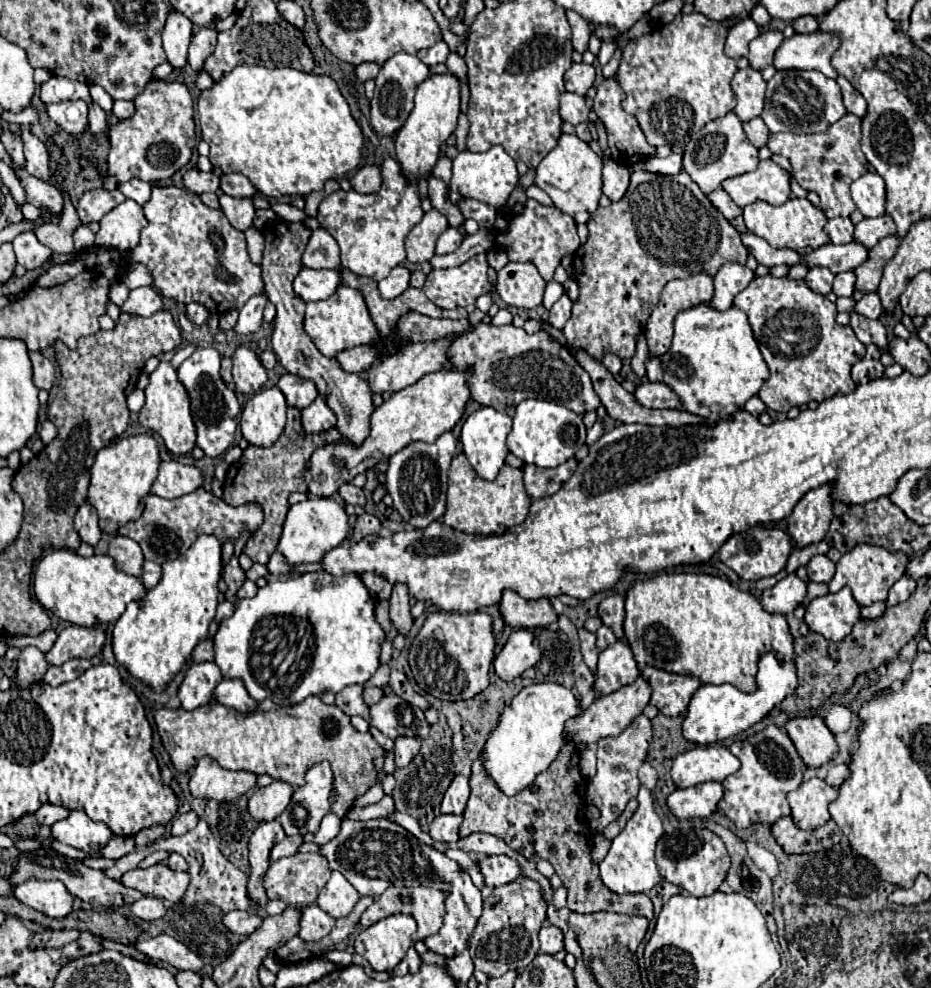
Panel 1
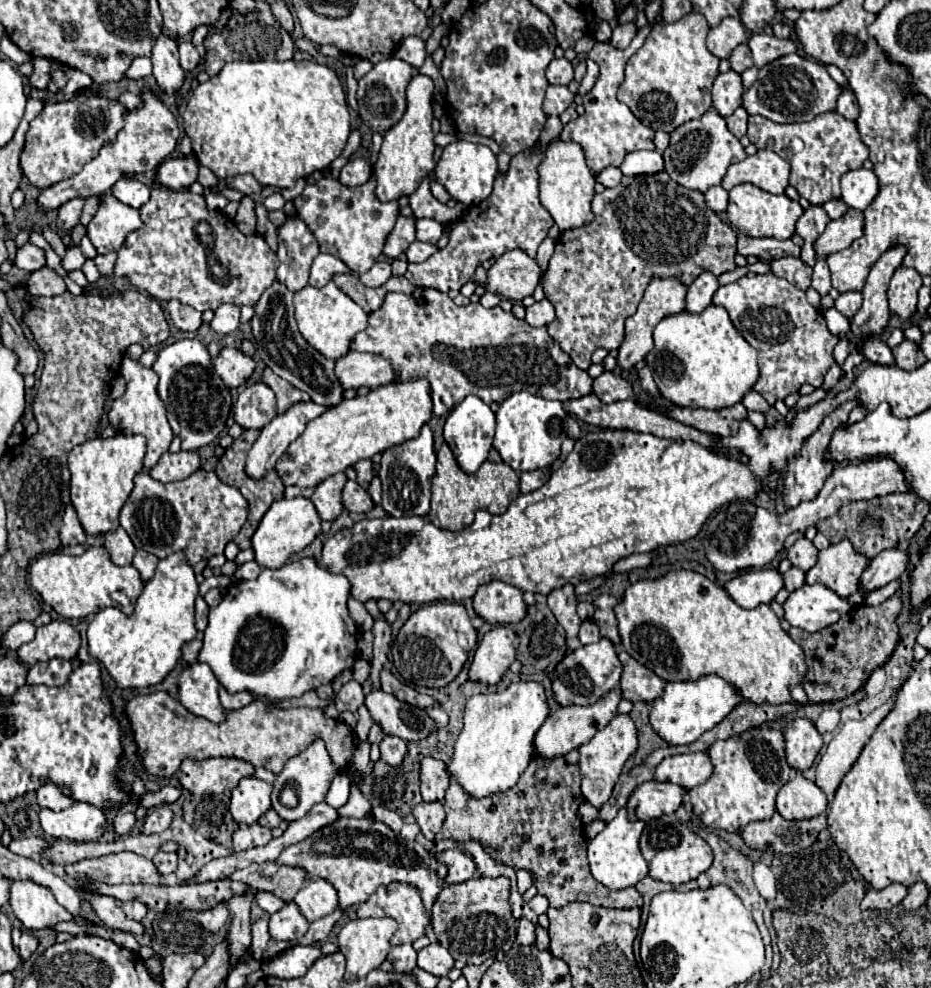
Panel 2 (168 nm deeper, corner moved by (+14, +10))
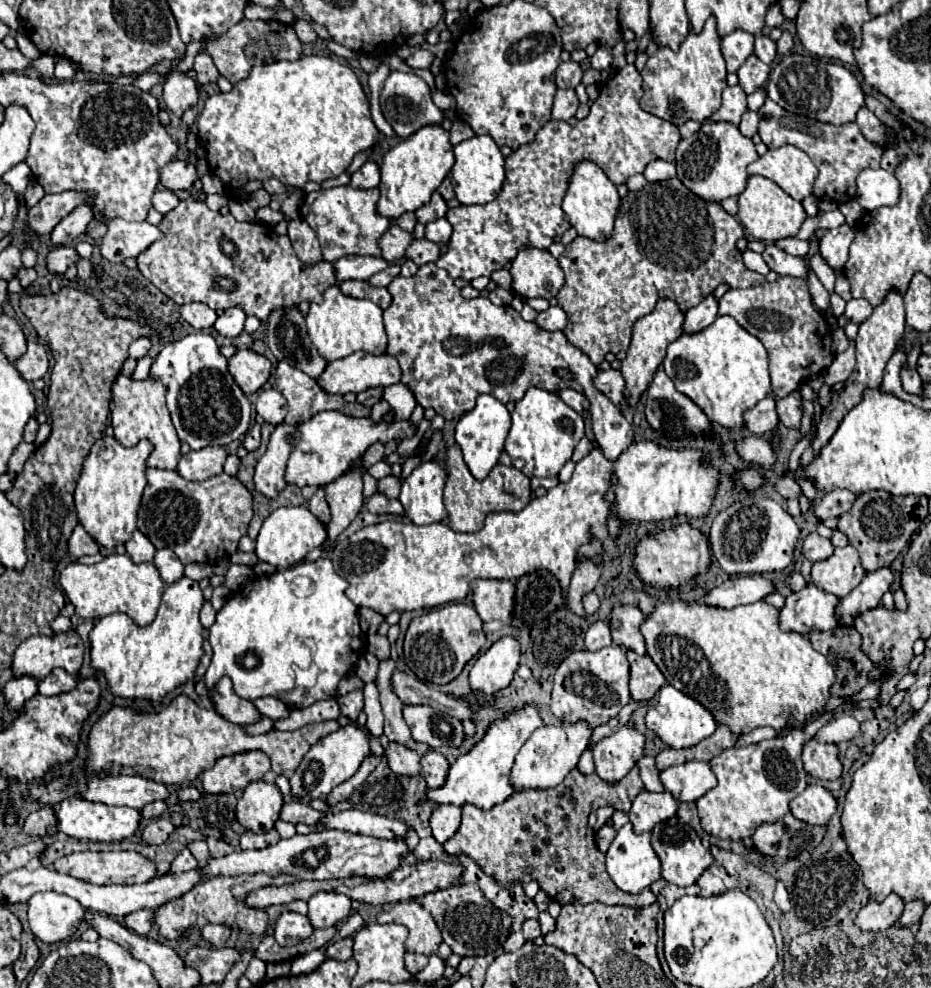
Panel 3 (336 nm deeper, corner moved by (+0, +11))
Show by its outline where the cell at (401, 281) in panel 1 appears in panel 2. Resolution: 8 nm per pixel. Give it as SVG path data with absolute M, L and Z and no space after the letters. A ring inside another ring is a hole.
M378 261L378 263L372 265L370 271L366 271L366 273L360 275L360 281L362 281L366 287L382 287L390 277L392 277L392 273L390 273L390 263L388 263L388 261Z

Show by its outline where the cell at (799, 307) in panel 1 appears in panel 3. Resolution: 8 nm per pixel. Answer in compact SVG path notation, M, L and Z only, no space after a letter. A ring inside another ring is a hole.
M782 276L772 284L764 282L748 290L728 290L718 300L718 314L732 316L746 332L762 340L770 360L772 392L778 398L788 396L810 376L822 374L834 360L830 330L824 324L824 316L818 310L814 310L810 302L810 292L802 278ZM820 320L822 336L818 334Z

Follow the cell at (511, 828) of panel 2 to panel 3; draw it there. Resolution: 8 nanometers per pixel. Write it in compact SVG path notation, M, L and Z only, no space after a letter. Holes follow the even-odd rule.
M634 766L628 772L628 784L624 780L620 780L616 784L608 784L598 774L584 776L574 768L564 778L564 782L560 786L550 788L550 790L516 792L506 802L494 806L492 810L480 810L480 808L470 806L470 804L462 806L460 830L444 844L444 850L448 854L466 854L466 856L470 856L484 870L484 874L494 878L504 888L512 886L514 882L528 884L530 880L536 880L552 900L562 898L562 900L558 900L560 904L568 904L568 902L580 902L580 904L602 902L602 904L622 904L622 906L634 908L650 906L652 902L656 902L656 896L652 894L650 888L640 892L640 894L628 894L628 892L622 892L612 882L612 878L608 876L608 872L604 868L604 854L594 844L594 832L588 830L588 814L592 810L592 800L594 800L594 808L600 808L600 806L616 806L618 808L622 804L628 804L628 808L630 808L632 800L642 790L644 790L644 784L642 784L638 766Z

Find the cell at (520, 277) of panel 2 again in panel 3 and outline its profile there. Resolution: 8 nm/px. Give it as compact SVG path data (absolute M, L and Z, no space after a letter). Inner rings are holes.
M524 248L512 262L512 288L526 298L552 300L564 286L564 272L548 250Z

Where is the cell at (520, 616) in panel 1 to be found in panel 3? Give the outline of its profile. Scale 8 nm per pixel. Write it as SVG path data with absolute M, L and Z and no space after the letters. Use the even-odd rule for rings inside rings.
M474 580L472 586L472 604L484 622L512 618L512 602L516 586L510 580Z

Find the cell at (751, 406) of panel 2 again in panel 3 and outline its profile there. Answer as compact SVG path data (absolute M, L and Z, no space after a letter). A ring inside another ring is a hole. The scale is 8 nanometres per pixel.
M794 390L792 394L780 398L776 402L778 406L778 416L780 416L780 424L784 424L786 428L800 428L800 420L802 420L802 394L800 390Z

